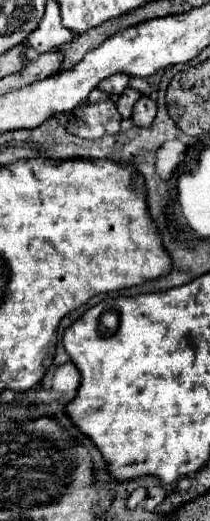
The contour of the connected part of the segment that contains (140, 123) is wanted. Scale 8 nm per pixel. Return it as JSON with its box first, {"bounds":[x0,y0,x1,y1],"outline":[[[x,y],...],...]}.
{"bounds":[133,109,157,127],"outline":[[[133,109],[133,121],[137,127],[147,127],[153,123],[157,109]]]}

